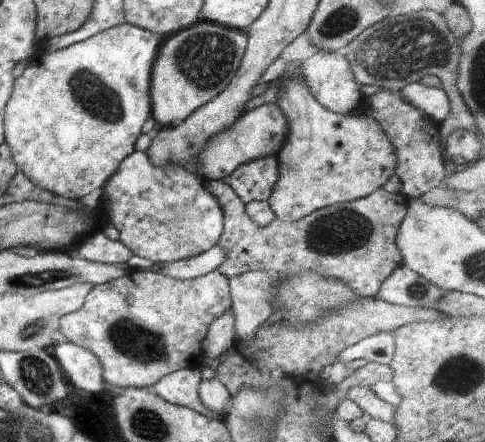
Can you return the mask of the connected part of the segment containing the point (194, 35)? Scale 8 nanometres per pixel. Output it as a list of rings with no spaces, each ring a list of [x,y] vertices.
[[[197,22],[169,36],[151,69],[151,116],[158,128],[171,127],[189,118],[227,88],[237,76],[247,46],[247,34],[211,22]]]

